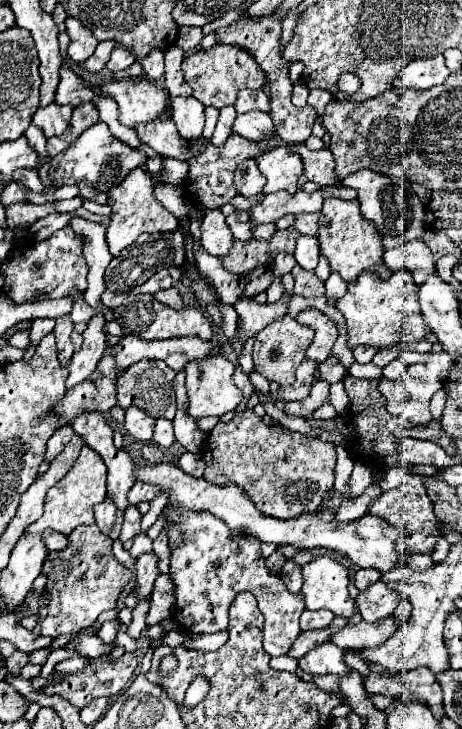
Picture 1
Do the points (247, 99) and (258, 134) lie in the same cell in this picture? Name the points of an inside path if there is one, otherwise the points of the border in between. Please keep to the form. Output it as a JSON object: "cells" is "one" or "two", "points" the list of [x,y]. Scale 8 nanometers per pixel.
{"cells":"two","points":[[237,113],[245,114],[251,111],[270,113]]}

